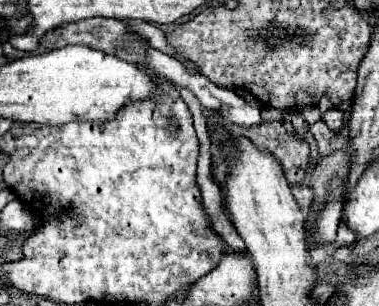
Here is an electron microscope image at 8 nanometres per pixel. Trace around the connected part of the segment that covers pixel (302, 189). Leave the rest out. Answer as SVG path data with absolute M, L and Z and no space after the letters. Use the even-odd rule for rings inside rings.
M295 184L295 186L291 186L291 190L293 190L293 196L295 196L295 200L299 202L299 206L301 206L303 210L311 206L311 202L313 202L313 192L311 192L309 186L305 186L305 184Z

